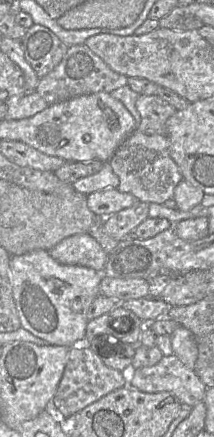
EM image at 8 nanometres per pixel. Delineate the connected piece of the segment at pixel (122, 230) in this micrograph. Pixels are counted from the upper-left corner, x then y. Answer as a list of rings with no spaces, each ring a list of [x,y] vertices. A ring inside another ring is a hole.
[[[136,202],[133,206],[104,218],[103,229],[105,233],[117,241],[132,236],[135,228],[149,217],[149,204]]]

